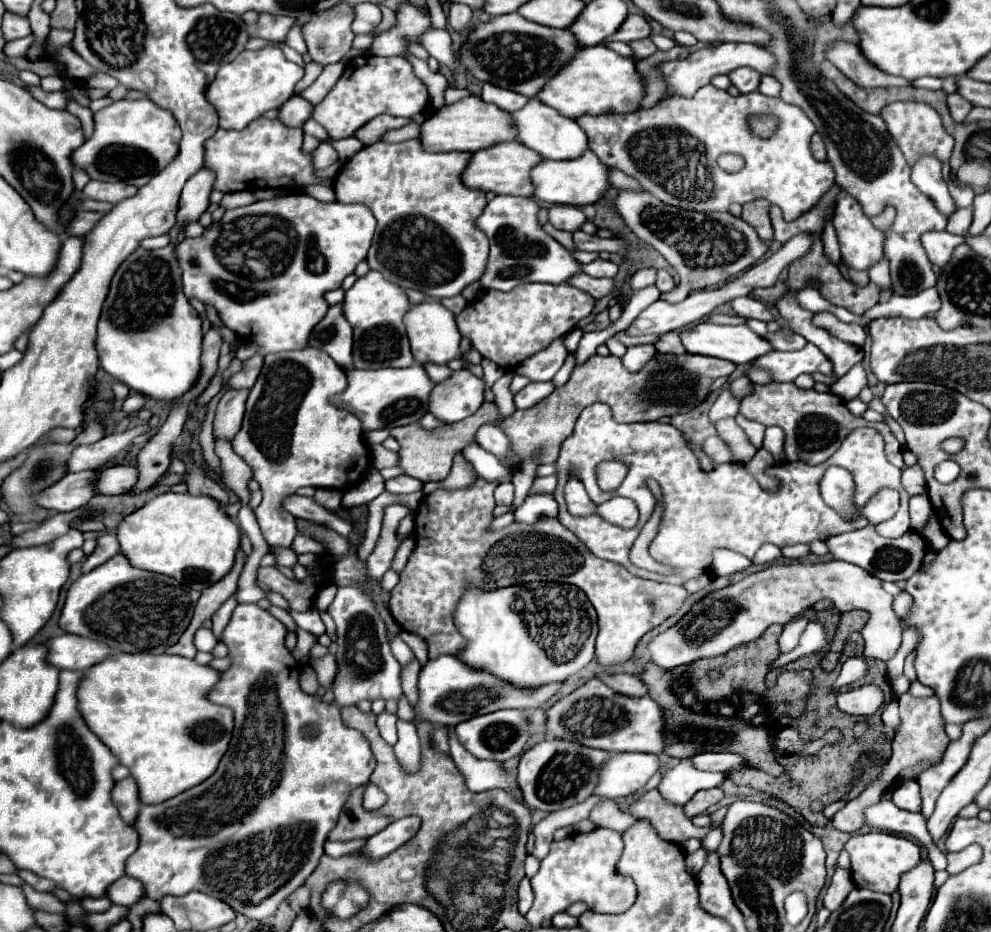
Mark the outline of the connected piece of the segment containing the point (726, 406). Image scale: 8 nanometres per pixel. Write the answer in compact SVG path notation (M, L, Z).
M728 388L722 390L722 394L718 396L718 400L714 402L714 406L710 408L710 420L716 422L720 418L726 416L736 416L738 414L738 406L740 406L740 398L736 398Z

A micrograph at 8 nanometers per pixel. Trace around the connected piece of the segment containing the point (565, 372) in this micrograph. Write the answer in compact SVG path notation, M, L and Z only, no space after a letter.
M568 354L563 366L560 368L560 370L556 373L556 375L552 379L555 388L562 386L568 381L574 368L575 368L574 355Z

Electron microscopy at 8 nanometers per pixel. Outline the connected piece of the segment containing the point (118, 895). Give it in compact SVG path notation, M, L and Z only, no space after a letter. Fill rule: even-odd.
M122 876L108 890L108 898L120 906L132 906L142 896L144 896L144 884L136 878L130 878L130 876Z

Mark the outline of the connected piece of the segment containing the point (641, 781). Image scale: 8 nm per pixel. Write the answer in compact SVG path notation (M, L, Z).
M612 754L600 768L596 796L620 798L642 788L658 770L662 762L656 754Z

